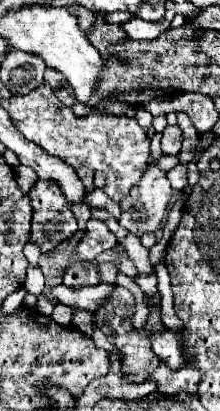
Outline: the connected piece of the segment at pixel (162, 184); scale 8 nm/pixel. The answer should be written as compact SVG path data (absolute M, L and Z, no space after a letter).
M150 161L140 183L130 191L128 203L122 205L122 215L118 221L138 237L146 231L154 231L160 227L170 195L172 187L166 173L160 171L154 161Z

